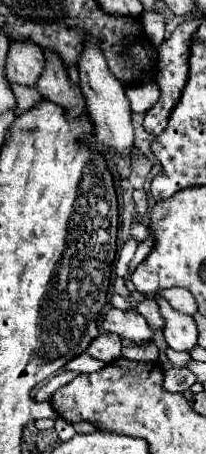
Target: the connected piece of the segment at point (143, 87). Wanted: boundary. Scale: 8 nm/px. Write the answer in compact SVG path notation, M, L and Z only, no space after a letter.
M144 82L144 84L128 86L126 96L128 96L134 112L148 112L156 104L160 92L158 92L158 86L154 82Z

